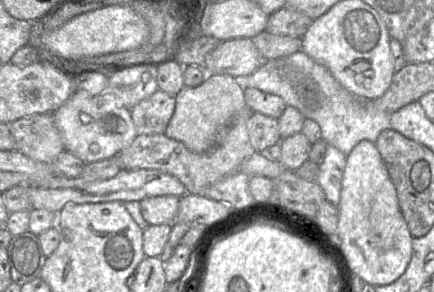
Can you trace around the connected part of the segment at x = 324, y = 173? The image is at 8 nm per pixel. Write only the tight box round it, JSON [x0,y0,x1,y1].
[316,145,347,207]

